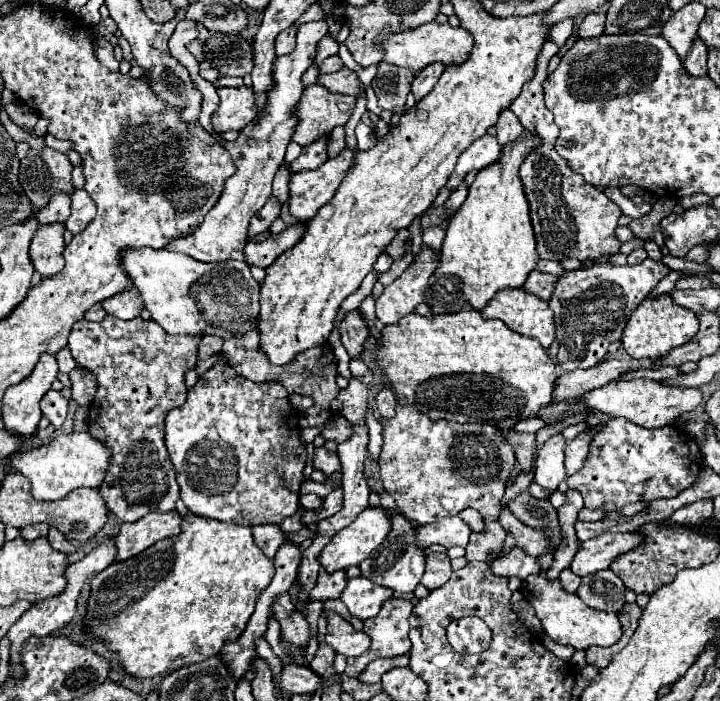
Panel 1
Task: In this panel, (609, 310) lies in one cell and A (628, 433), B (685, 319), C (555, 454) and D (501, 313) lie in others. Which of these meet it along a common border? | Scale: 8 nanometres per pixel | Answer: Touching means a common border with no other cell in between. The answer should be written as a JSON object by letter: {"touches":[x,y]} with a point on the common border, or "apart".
{"A":"apart","B":{"touches":[630,316]},"C":"apart","D":{"touches":[554,318]}}

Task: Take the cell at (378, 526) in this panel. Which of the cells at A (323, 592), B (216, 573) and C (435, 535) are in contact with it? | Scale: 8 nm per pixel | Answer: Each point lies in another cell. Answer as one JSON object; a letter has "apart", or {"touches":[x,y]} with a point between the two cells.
{"A":{"touches":[329,572]},"B":"apart","C":"apart"}

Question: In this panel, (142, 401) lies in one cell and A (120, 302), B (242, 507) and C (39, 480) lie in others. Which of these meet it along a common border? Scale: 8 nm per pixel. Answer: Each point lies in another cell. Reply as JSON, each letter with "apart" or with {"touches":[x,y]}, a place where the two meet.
{"A":{"touches":[123,318]},"B":{"touches":[165,443]},"C":{"touches":[108,448]}}

